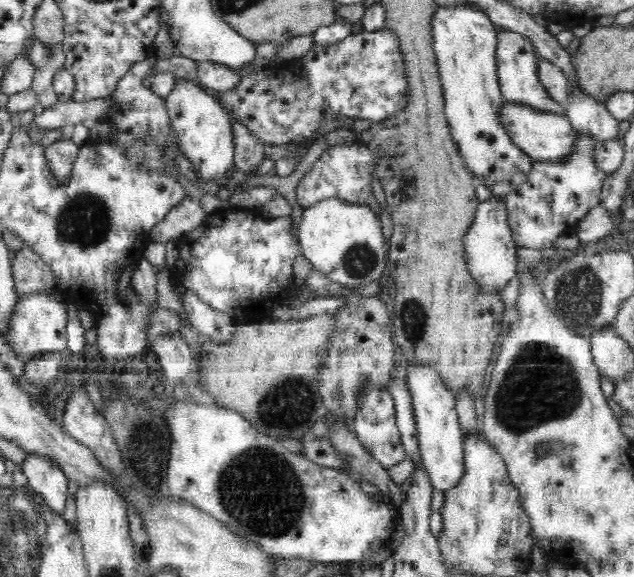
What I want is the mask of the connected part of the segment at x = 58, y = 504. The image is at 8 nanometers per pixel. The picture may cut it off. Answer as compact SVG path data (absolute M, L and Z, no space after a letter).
M27 454L22 464L28 485L39 493L50 512L61 516L67 506L67 477L52 458L40 454Z

